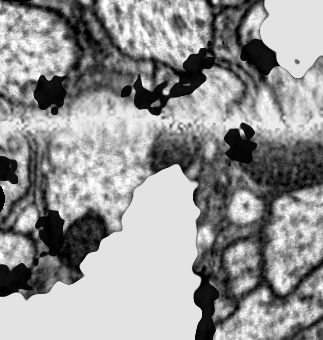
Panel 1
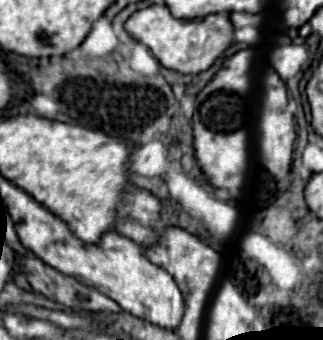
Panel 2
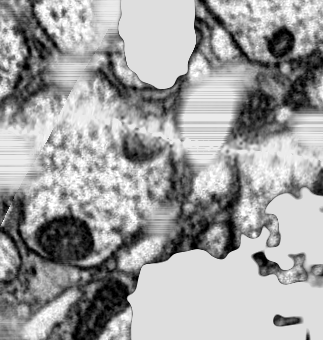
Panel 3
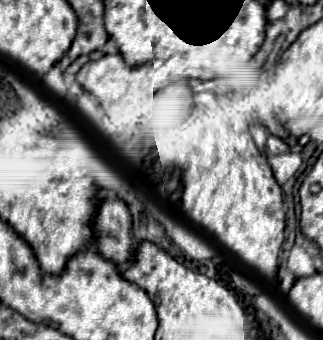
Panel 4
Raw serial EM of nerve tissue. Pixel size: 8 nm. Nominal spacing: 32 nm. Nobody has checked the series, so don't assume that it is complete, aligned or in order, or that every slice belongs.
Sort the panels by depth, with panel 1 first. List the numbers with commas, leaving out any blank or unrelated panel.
1, 2, 4, 3

